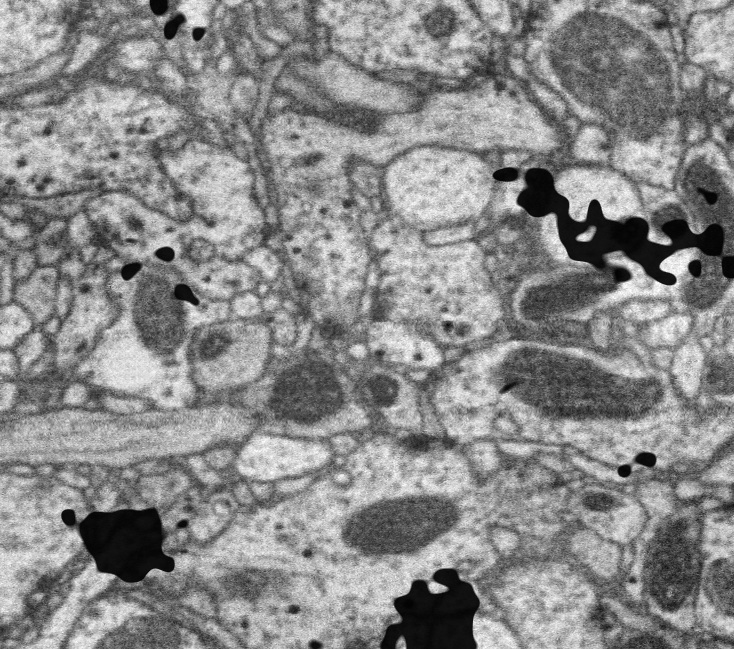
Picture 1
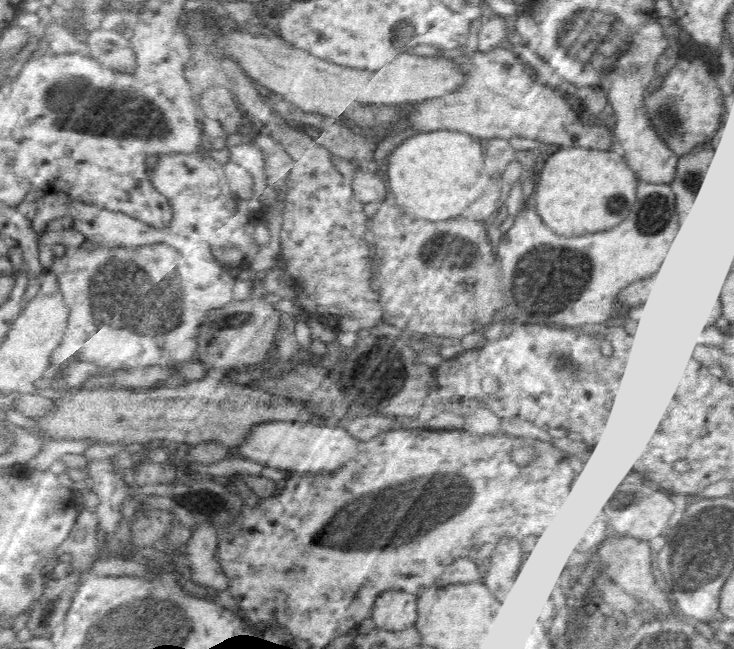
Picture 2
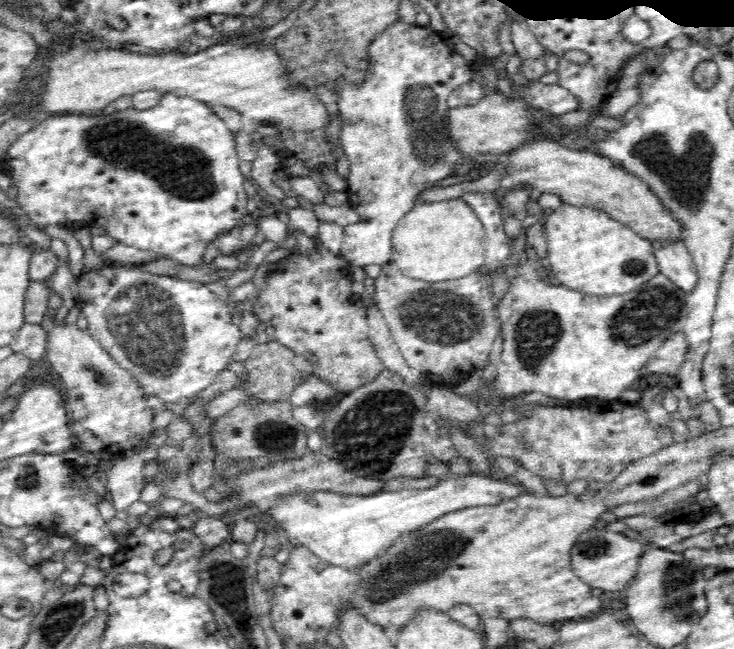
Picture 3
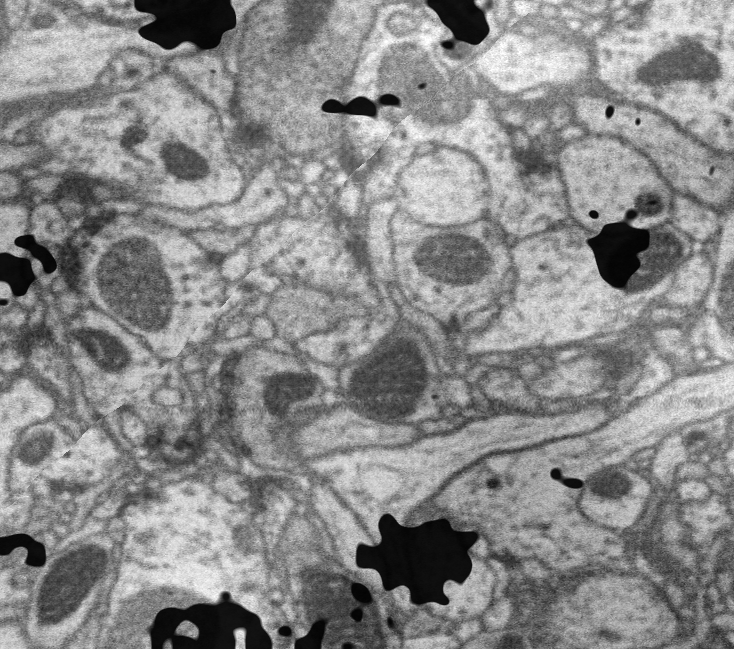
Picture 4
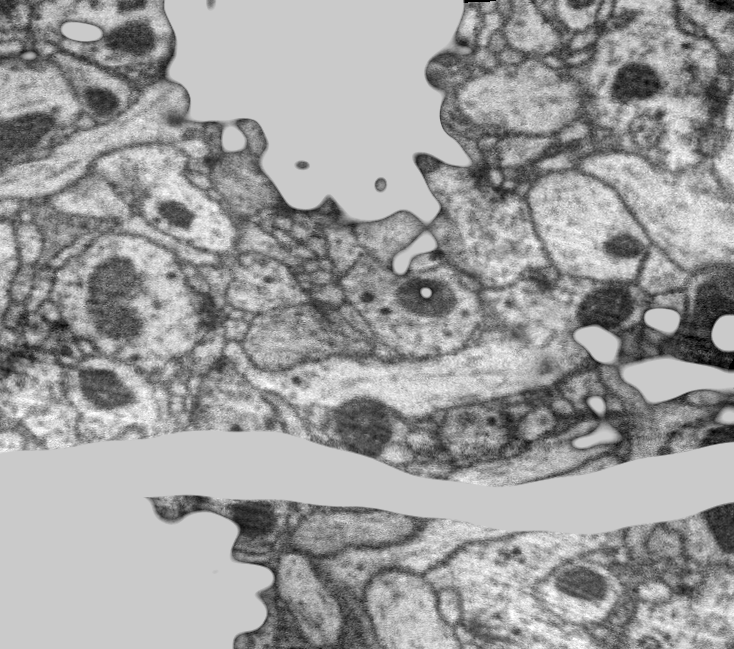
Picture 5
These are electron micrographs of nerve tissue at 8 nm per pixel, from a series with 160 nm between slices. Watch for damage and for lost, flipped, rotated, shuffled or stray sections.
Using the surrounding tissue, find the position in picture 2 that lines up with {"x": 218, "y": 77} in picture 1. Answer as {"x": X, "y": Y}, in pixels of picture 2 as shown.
{"x": 188, "y": 77}

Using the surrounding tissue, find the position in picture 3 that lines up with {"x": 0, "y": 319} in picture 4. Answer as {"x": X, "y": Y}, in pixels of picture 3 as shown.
{"x": 5, "y": 350}

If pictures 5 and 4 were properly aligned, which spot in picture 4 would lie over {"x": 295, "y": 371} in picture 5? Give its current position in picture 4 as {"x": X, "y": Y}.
{"x": 328, "y": 337}

